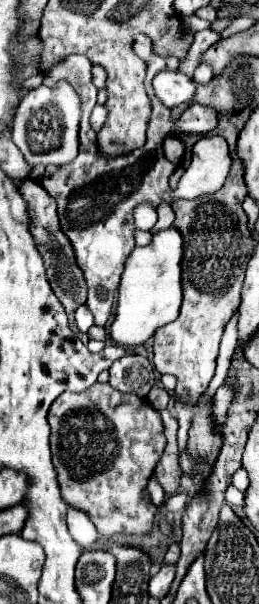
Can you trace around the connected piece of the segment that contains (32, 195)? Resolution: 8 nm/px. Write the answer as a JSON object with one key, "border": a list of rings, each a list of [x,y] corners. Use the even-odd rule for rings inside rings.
{"border":[[[26,178],[22,184],[20,184],[20,194],[24,196],[26,204],[28,204],[28,216],[30,216],[30,224],[32,224],[32,236],[36,240],[36,248],[44,260],[44,268],[46,268],[46,276],[48,276],[48,282],[50,282],[50,288],[54,290],[54,294],[58,294],[62,306],[66,308],[66,314],[68,314],[68,320],[70,320],[70,328],[72,330],[78,330],[76,324],[74,324],[74,312],[78,306],[86,304],[86,296],[88,296],[88,286],[86,286],[86,280],[82,276],[82,270],[78,268],[76,264],[76,256],[74,256],[74,248],[68,240],[68,236],[62,232],[60,228],[60,220],[58,220],[58,212],[56,212],[56,200],[46,194],[46,190]]]}

